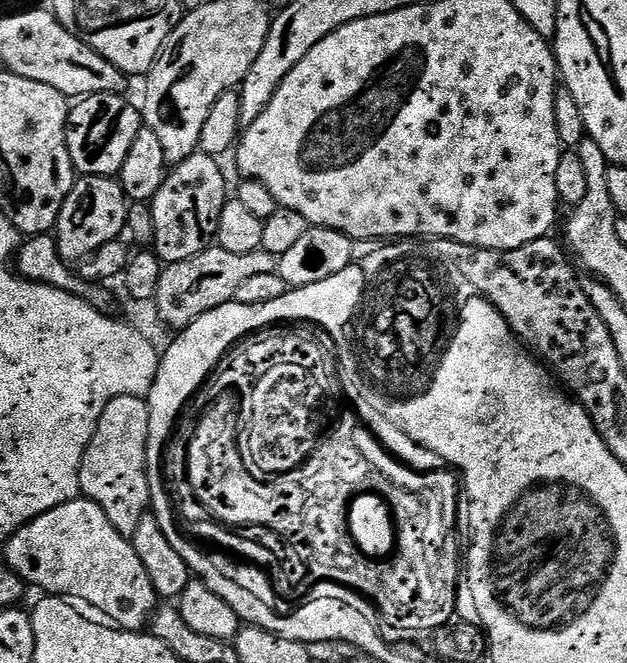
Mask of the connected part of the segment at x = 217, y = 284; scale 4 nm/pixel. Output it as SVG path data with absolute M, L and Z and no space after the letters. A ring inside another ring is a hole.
M219 246L207 248L202 254L194 254L194 258L186 258L186 262L169 264L161 271L154 297L156 312L172 330L185 328L202 314L223 304L233 303L238 289L249 278L255 278L257 274L270 274L277 268L278 258L263 250L250 254L230 254L230 250L222 250Z

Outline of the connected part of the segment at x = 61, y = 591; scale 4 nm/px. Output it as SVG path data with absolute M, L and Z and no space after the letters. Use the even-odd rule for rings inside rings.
M77 498L62 506L54 506L54 510L46 510L46 514L19 528L8 539L8 543L3 545L2 552L8 567L20 576L25 585L32 587L33 584L34 587L41 588L41 593L44 594L63 596L76 602L85 600L90 607L109 616L104 618L125 632L147 629L152 614L158 607L158 597L150 582L150 574L146 574L146 566L142 566L142 558L138 558L131 539L114 530L102 506L98 506L93 500Z

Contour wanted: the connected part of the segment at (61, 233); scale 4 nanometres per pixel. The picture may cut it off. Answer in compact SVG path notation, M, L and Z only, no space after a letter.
M80 176L56 220L54 239L61 258L67 262L79 262L88 256L95 256L99 248L106 246L106 242L121 239L128 223L129 207L130 201L119 179L110 176Z

